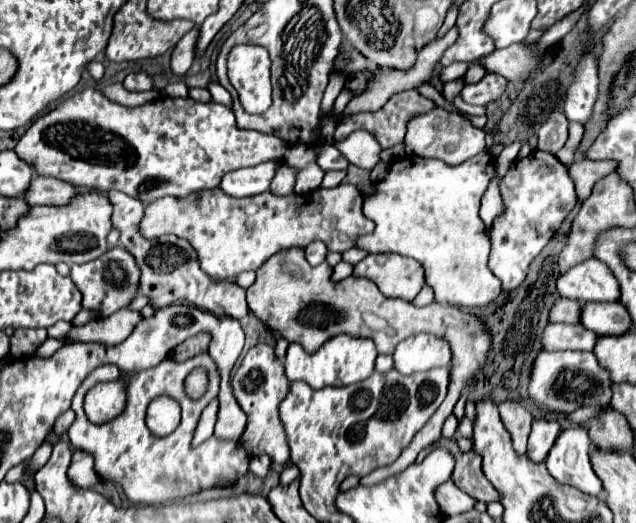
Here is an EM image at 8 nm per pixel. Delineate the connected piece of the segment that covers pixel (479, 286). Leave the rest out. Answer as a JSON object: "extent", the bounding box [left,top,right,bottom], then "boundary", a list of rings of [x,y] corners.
{"extent":[355,151,501,309],"boundary":[[[489,151],[459,165],[417,155],[395,157],[375,191],[363,195],[363,213],[375,223],[375,229],[371,235],[359,235],[355,247],[367,253],[399,253],[419,261],[439,303],[465,309],[489,305],[499,297],[501,281],[487,267],[491,241],[479,219],[479,203],[493,175],[495,163]]]}

